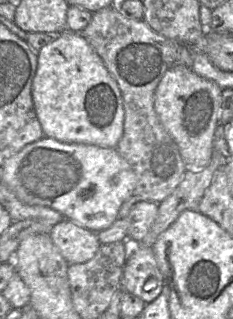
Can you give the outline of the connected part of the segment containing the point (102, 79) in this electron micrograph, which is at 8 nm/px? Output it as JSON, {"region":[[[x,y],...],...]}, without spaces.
{"region":[[[65,31],[37,53],[38,63],[32,83],[32,99],[45,137],[65,143],[89,144],[116,148],[123,135],[124,108],[118,84],[103,60],[81,33]]]}

